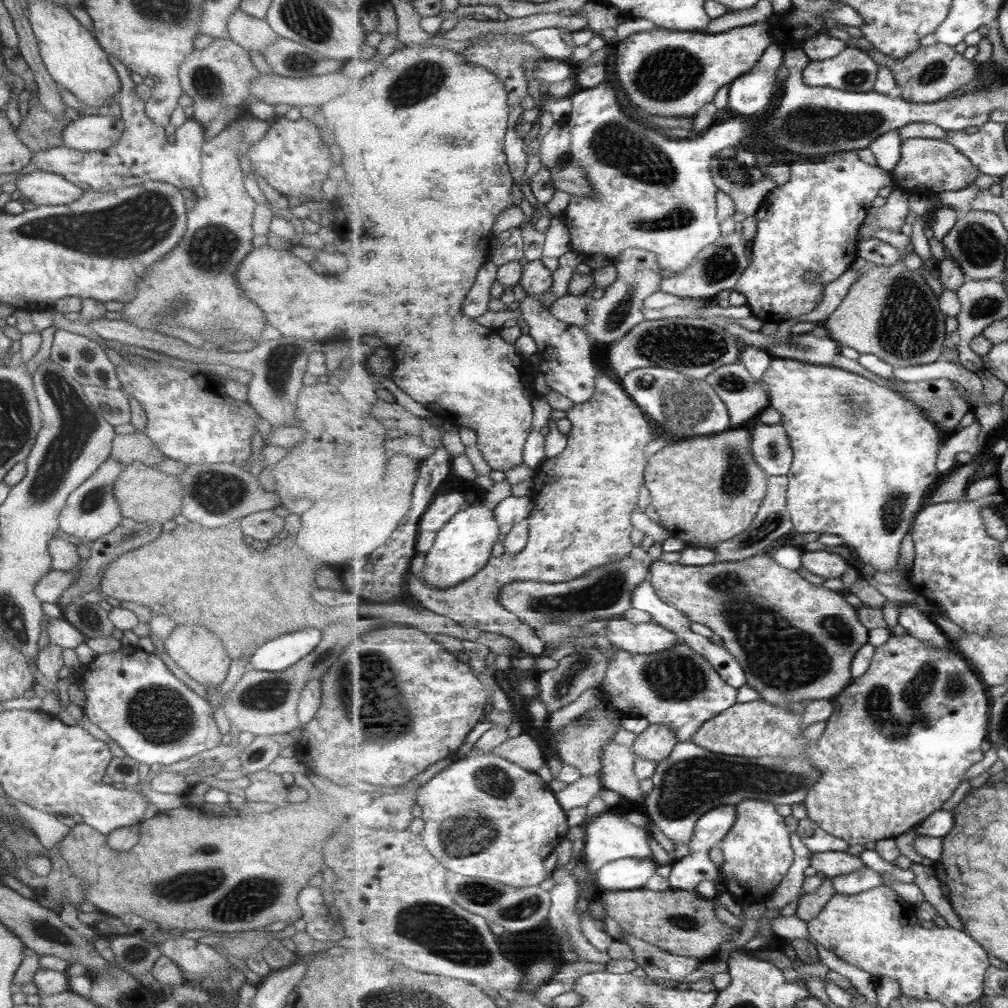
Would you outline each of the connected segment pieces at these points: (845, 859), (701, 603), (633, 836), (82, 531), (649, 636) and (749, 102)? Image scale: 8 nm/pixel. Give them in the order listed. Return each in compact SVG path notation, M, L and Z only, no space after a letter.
M847 851L810 852L810 866L816 868L822 876L831 878L867 867L858 855L848 854Z
M753 556L752 558L739 562L715 562L708 566L683 566L683 564L672 563L668 564L659 561L652 561L650 564L650 573L653 588L657 595L667 604L677 608L685 616L688 616L692 622L705 624L709 629L712 629L715 635L718 635L727 650L733 653L733 656L741 663L745 669L748 684L756 688L760 694L762 701L769 704L778 705L779 708L787 708L789 703L799 703L801 701L813 700L829 700L831 701L837 696L842 695L846 688L850 686L854 679L852 675L852 662L859 649L865 644L870 643L870 629L860 621L858 609L853 608L844 598L844 592L829 590L825 586L815 586L811 582L807 582L805 578L801 578L796 571L784 568L779 565L773 558L769 556Z
M612 808L595 815L592 819L586 819L584 823L585 839L582 857L588 864L589 879L596 881L597 873L609 861L619 860L621 857L652 859L653 854L649 848L647 837L650 832L647 827L638 828L631 824L623 812L617 812Z
M111 455L99 463L93 474L67 496L64 507L57 516L58 529L63 533L87 540L88 543L85 543L87 545L90 544L89 540L94 541L113 530L122 519L120 506L114 497L114 480L123 469L124 465L116 461Z
M622 616L609 620L603 634L614 648L634 654L655 654L679 645L679 636L657 622L631 624Z
M780 42L771 43L756 67L731 84L727 108L745 117L763 114L775 100L773 85L776 82L777 88L778 70L786 49Z

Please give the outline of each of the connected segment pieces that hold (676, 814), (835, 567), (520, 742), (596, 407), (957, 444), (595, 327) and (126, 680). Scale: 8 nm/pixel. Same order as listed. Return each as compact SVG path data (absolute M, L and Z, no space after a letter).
M693 740L678 741L674 751L658 763L651 779L655 788L644 799L646 816L674 844L689 845L699 819L710 810L753 799L767 800L777 806L803 803L821 775L804 754L794 758L747 758L711 752Z
M824 550L805 551L802 559L802 567L824 579L840 579L849 566L843 556Z
M526 733L510 738L495 750L499 756L507 761L514 761L515 764L521 765L531 772L537 772L541 766L546 766L545 754L537 740Z
M600 373L597 378L594 395L581 404L576 404L567 412L566 418L572 428L568 435L568 447L563 454L555 458L545 459L537 468L534 477L534 487L531 497L535 502L535 510L531 513L530 539L519 556L491 558L490 564L473 578L462 582L453 588L437 590L427 586L413 572L407 578L407 597L418 603L424 609L455 620L460 626L477 629L484 632L499 634L515 640L523 652L541 656L546 643L539 638L536 630L513 616L499 603L499 592L503 586L515 581L541 581L550 584L569 582L586 576L591 570L603 567L611 562L621 561L631 556L633 552L633 513L638 509L641 488L646 486L645 466L647 456L645 448L657 437L655 422L632 399L621 382L613 380L609 374Z
M975 420L965 428L952 432L941 447L939 458L935 460L935 469L941 475L948 474L955 467L955 458L962 452L980 456L985 446L979 446L981 424Z
M627 248L614 261L617 270L617 280L606 288L606 293L600 299L590 295L575 296L563 295L550 306L553 316L563 322L575 325L587 331L594 342L611 346L622 339L637 324L642 323L646 317L641 311L645 300L661 291L663 282L663 267L658 261L658 254L643 248Z
M121 646L113 654L102 653L89 663L80 666L79 683L84 692L83 714L98 726L123 752L138 763L169 766L209 750L222 742L222 735L215 725L208 698L197 696L153 653L141 651L137 646Z

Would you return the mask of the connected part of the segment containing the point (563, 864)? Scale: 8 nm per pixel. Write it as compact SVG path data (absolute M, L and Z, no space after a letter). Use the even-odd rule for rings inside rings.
M565 839L563 844L561 844L557 849L557 865L551 873L551 876L556 880L556 885L550 890L552 894L552 905L550 908L550 913L548 916L547 923L551 924L553 931L563 934L569 940L569 945L571 950L578 955L578 960L585 960L589 962L601 962L607 964L611 960L610 954L602 953L599 949L595 948L583 934L580 927L580 914L575 915L575 906L581 898L582 892L580 891L580 884L575 876L570 876L567 872L567 866L571 862L571 857L573 856L573 844L571 840Z

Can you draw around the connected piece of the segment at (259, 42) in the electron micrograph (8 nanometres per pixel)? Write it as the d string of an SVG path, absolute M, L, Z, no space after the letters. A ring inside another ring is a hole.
M238 8L228 18L226 27L228 39L247 52L257 50L257 52L262 53L278 39L265 19L253 18Z

